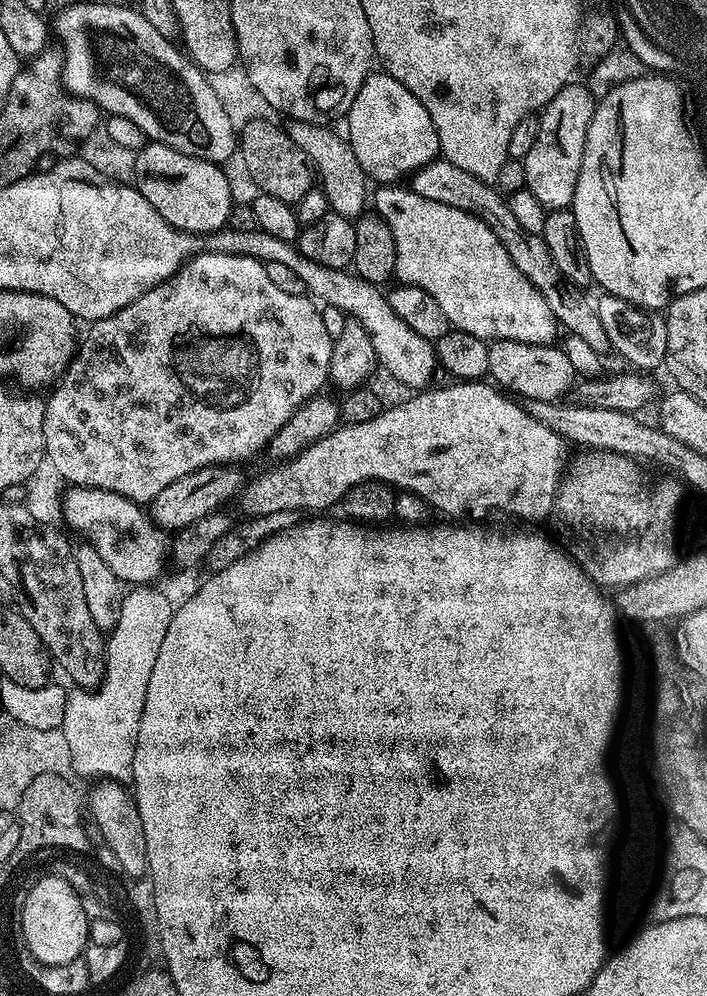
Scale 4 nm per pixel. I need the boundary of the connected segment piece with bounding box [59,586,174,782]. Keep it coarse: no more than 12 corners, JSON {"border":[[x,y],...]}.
{"border":[[123,593],[104,680],[68,693],[81,778],[131,781],[138,724],[174,603]]}

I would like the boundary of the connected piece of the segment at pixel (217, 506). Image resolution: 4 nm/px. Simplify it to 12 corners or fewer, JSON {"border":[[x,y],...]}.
{"border":[[211,464],[170,482],[150,515],[175,534],[241,495],[246,477]]}

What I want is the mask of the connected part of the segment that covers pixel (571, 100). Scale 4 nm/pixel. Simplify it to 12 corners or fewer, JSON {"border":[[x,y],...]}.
{"border":[[569,82],[539,113],[524,187],[571,209],[598,103]]}

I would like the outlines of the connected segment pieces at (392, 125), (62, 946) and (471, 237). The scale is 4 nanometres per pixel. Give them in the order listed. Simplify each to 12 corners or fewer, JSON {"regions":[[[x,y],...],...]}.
{"regions":[[[383,70],[362,82],[346,139],[396,182],[440,156],[422,102]],[[62,877],[26,896],[21,930],[38,962],[80,958],[89,919]],[[388,184],[375,213],[395,279],[438,302],[455,331],[552,344],[546,298],[486,221],[400,232]]]}

